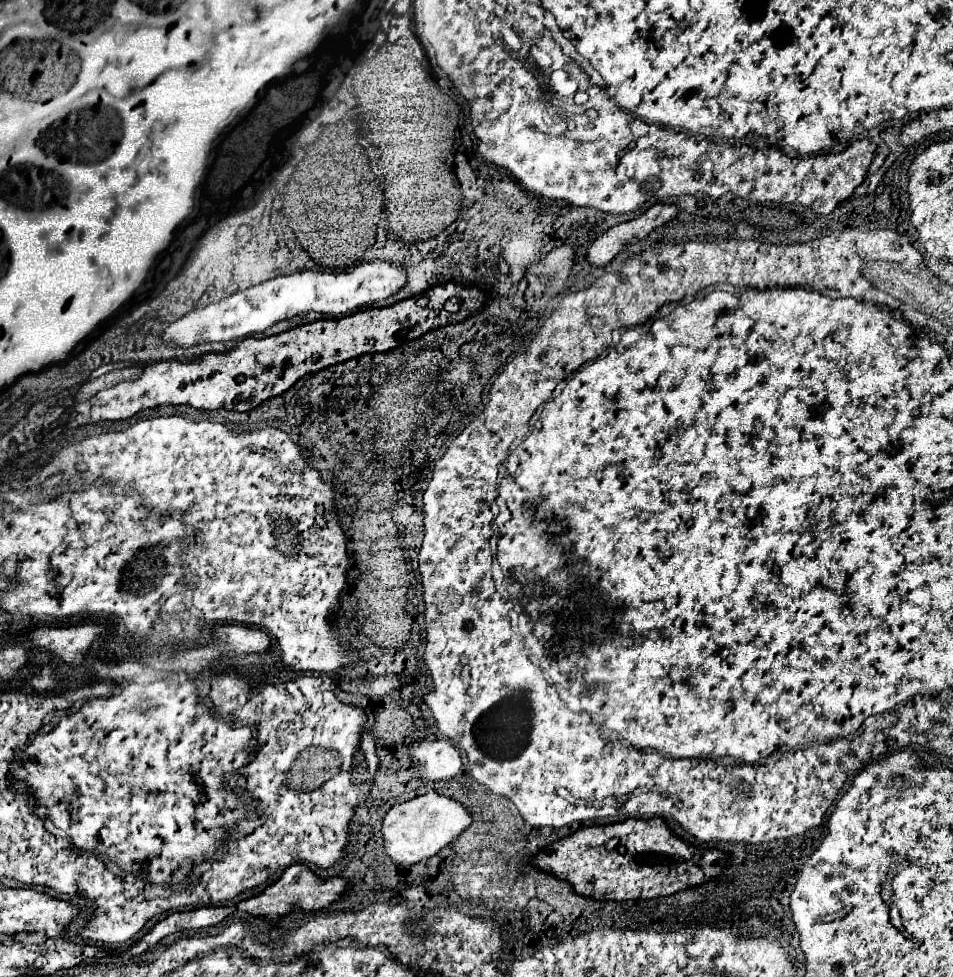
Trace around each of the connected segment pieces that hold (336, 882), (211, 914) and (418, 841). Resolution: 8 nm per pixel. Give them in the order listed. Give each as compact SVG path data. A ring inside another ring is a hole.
M290 865L284 869L280 879L272 885L268 885L262 893L244 899L242 901L242 911L248 911L252 915L264 915L268 919L278 919L286 915L292 907L302 907L304 911L316 911L322 907L328 907L332 901L336 901L342 893L346 891L346 881L342 877L330 877L330 879L320 879L308 865Z
M218 905L218 907L198 907L190 911L176 911L162 921L156 923L142 940L148 943L148 947L154 947L162 937L182 931L182 929L198 929L198 927L208 927L220 923L226 915L234 913L238 905Z
M426 793L422 797L396 803L382 821L382 837L384 837L384 853L396 865L414 865L422 859L436 855L442 847L446 847L454 837L458 837L472 823L470 813L454 799L448 799L438 793Z

